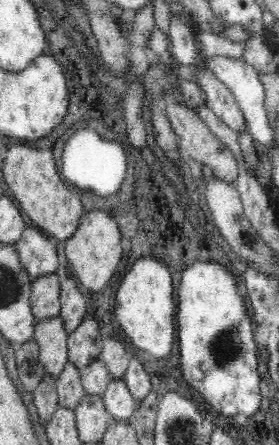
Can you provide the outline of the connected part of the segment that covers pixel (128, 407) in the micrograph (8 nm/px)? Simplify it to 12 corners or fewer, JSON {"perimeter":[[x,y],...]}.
{"perimeter":[[123,377],[102,397],[111,419],[129,420],[138,406]]}

